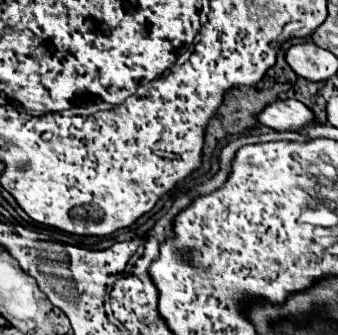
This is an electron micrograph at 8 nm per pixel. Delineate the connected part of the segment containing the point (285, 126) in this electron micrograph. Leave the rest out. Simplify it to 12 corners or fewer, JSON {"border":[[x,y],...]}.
{"border":[[296,99],[268,105],[258,121],[274,131],[318,125],[312,109]]}

